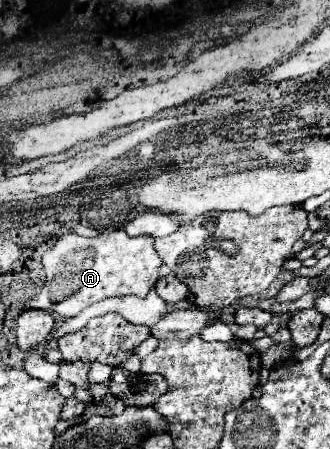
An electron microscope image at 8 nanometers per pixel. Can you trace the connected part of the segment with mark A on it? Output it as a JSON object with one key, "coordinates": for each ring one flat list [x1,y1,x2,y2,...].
{"coordinates":[[124,230,82,238,64,234,44,254,44,288,40,296,27,300,23,309,52,310,62,318,72,318,86,306,112,296,146,296,158,280,162,258,154,250,152,236,130,238]]}

